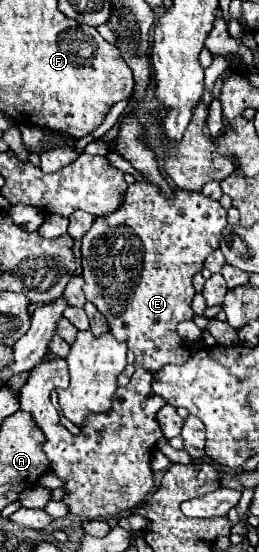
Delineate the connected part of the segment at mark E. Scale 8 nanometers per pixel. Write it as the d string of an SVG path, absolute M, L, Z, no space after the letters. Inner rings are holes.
M137 181L135 185L131 185L131 187L127 189L127 197L125 197L123 209L117 209L115 215L111 215L111 217L97 217L95 223L93 223L93 227L91 227L91 229L87 231L87 235L81 239L81 255L83 255L81 259L83 259L83 279L85 279L83 291L85 291L85 297L87 297L87 301L91 301L91 303L105 315L105 319L109 321L109 327L111 327L111 335L113 335L117 341L125 341L127 347L135 353L135 373L133 373L131 383L129 383L127 387L119 387L119 389L117 389L117 393L115 393L115 397L113 397L113 409L111 409L111 413L101 413L101 415L95 415L95 417L87 417L87 425L83 425L83 429L81 429L81 433L79 433L77 437L71 435L71 433L59 423L57 409L55 409L53 403L51 403L51 391L53 391L55 387L69 385L67 361L61 359L61 357L43 359L39 365L35 365L35 367L29 371L29 377L27 377L27 381L25 381L25 385L21 387L21 393L19 393L21 409L27 411L27 413L31 413L31 417L35 417L35 423L39 425L39 429L43 429L43 433L45 433L45 437L47 437L47 441L45 441L45 453L47 453L47 457L49 457L49 461L51 461L53 473L65 481L65 487L63 487L63 489L67 489L69 495L67 495L63 501L69 505L69 513L71 513L71 515L79 515L79 517L85 517L85 519L97 519L97 517L109 517L109 515L113 517L113 515L119 515L119 513L127 513L127 511L135 509L141 501L145 501L147 495L149 495L149 491L151 491L151 487L153 487L151 455L153 455L155 443L163 437L161 427L159 427L159 423L157 423L157 411L165 405L165 401L163 401L159 395L153 393L151 381L153 381L153 375L155 375L163 365L167 365L167 363L183 365L183 363L189 359L189 355L191 355L189 345L177 335L177 325L179 325L181 321L185 321L185 319L193 319L191 299L193 299L193 295L195 295L195 289L193 289L191 279L193 279L195 273L199 273L199 271L203 269L203 263L205 263L207 255L213 253L213 251L219 247L219 243L221 243L221 239L223 239L223 231L225 231L225 227L227 227L227 211L219 205L219 201L215 201L215 199L211 199L211 197L205 197L203 193L197 193L197 191L183 191L183 189L173 189L173 191L175 191L175 195L173 195L173 197L167 197L167 195L163 195L163 193L159 191L157 185L145 185L145 183L139 183L139 181Z

